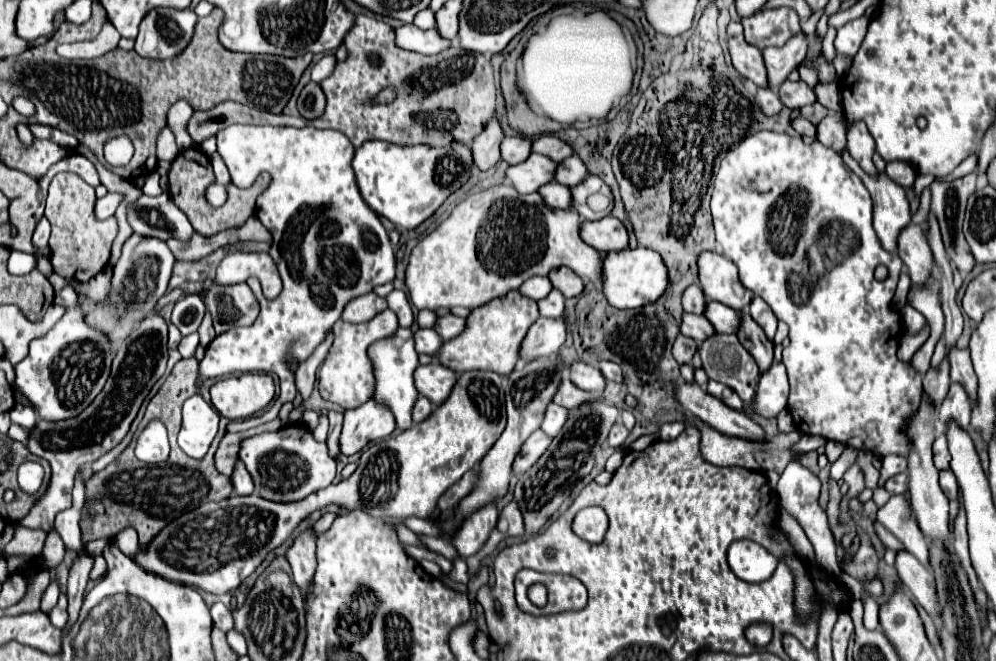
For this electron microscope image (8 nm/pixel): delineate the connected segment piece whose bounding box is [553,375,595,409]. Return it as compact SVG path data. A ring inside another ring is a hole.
M567 375L561 379L561 385L557 389L557 395L553 395L553 403L561 405L565 409L573 409L573 407L577 407L577 405L581 405L585 401L593 401L593 399L595 399L593 393L587 393L587 391L577 389Z

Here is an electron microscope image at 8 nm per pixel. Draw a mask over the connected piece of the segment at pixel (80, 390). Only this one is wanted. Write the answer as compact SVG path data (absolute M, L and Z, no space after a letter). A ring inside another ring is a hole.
M71 283L55 293L55 303L67 307L65 317L49 333L31 341L29 355L15 367L15 387L47 421L77 417L103 389L115 357L107 337L85 325L83 309L77 305L77 293Z

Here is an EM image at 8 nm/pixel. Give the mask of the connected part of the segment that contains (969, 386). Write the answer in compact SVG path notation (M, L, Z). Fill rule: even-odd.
M951 349L949 363L951 363L951 381L963 385L971 403L977 405L977 375L971 365L969 349Z

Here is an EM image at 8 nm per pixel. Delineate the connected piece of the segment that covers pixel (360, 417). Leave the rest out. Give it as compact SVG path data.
M373 399L365 405L345 411L345 423L339 437L343 455L359 453L367 443L383 439L395 431L395 419L387 407L377 405Z

